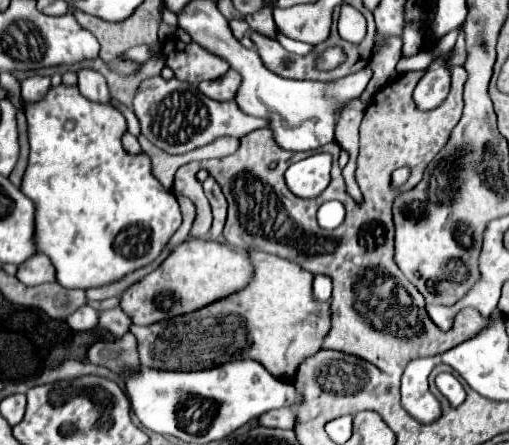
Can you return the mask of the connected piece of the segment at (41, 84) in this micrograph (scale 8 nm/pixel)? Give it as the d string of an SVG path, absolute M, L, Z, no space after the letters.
M32 76L32 78L22 82L22 96L24 96L26 102L40 102L48 94L50 88L52 88L50 78L46 78L46 76Z

